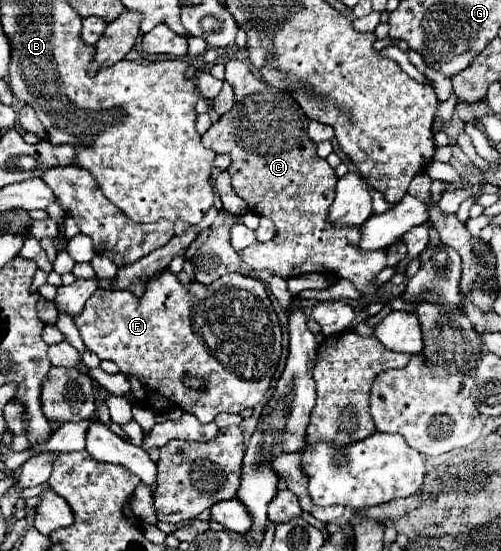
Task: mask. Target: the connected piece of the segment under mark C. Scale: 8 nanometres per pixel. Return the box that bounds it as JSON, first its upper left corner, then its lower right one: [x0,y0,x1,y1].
[203,61,385,297]

